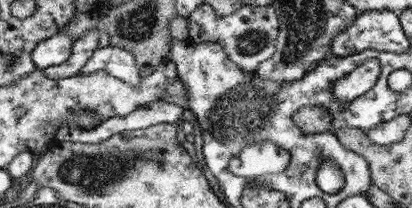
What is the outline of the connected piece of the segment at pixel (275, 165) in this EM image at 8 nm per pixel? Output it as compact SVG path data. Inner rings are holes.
M269 139L259 143L249 142L239 155L234 156L229 162L229 172L235 176L243 176L250 180L263 175L275 175L285 171L289 166L291 156Z

